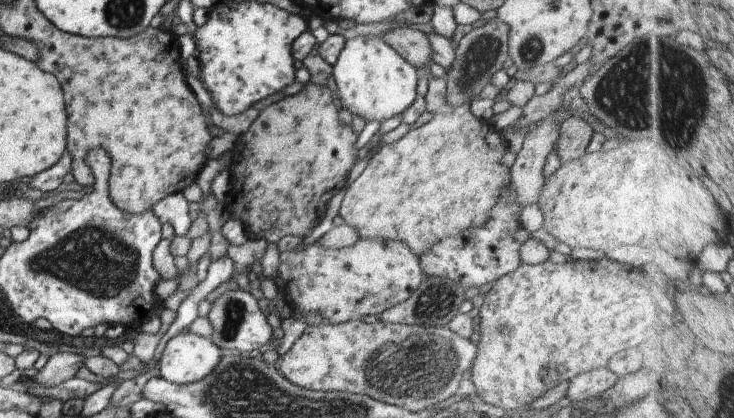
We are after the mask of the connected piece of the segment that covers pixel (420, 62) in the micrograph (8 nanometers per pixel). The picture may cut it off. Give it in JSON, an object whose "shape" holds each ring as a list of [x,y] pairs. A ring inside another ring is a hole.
{"shape":[[[404,25],[388,28],[380,39],[394,50],[409,66],[429,66],[428,58],[431,52],[424,33]]]}

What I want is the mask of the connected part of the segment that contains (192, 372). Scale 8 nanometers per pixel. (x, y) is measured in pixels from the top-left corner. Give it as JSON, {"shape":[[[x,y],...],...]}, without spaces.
{"shape":[[[178,333],[166,341],[156,362],[158,376],[182,385],[207,376],[221,356],[221,350],[207,337]]]}

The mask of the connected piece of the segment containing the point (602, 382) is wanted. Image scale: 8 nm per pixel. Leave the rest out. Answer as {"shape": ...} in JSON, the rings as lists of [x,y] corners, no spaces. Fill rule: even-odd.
{"shape":[[[606,367],[585,371],[567,380],[562,395],[569,401],[583,401],[611,388],[617,377],[617,374],[611,374]]]}

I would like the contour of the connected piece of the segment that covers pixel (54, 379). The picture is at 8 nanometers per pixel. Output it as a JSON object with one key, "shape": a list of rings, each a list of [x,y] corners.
{"shape":[[[68,351],[52,355],[31,380],[39,383],[40,386],[58,385],[75,376],[75,372],[83,366],[83,358]]]}

